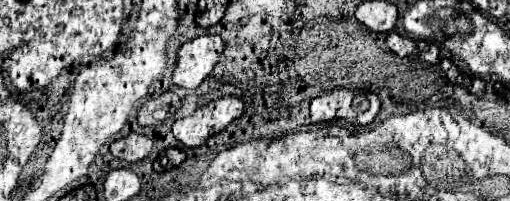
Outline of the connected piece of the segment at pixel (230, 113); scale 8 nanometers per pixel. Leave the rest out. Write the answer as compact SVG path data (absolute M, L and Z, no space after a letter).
M222 96L210 104L198 108L190 116L176 120L172 134L188 148L202 146L212 134L226 128L232 120L240 118L244 102L236 96Z

